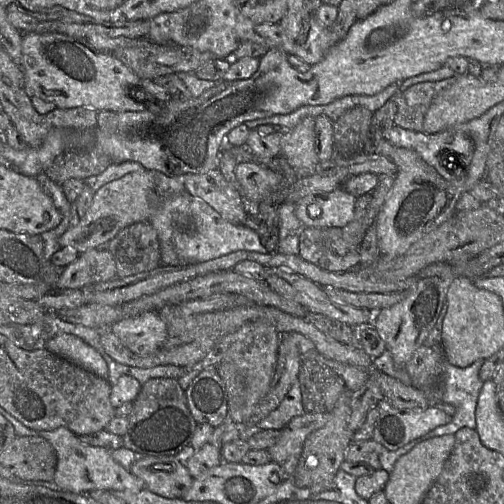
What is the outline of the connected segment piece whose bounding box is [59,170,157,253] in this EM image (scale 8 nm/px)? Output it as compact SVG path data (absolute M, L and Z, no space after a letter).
M152 171L128 173L95 191L92 203L84 217L76 226L60 236L59 244L61 248L73 248L79 253L84 253L89 249L104 248L122 229L138 222L149 221L156 199Z

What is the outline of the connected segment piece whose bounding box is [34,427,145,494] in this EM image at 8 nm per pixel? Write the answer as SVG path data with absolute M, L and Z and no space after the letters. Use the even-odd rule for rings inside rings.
M65 427L34 431L56 450L57 465L52 483L58 490L73 494L88 494L97 490L137 493L145 488L141 479L113 459L110 450L82 443L76 434Z

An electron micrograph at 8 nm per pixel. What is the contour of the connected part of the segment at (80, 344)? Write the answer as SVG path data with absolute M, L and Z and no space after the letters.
M56 335L46 342L45 348L100 378L108 377L108 365L100 352L77 336Z

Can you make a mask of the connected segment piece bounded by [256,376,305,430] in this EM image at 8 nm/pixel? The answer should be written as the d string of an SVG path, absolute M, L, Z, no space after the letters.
M298 376L280 405L256 426L261 430L282 430L292 418L303 414L305 411L302 405Z

